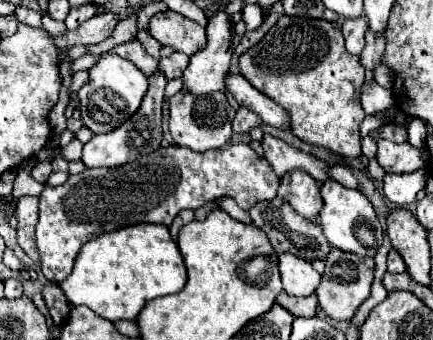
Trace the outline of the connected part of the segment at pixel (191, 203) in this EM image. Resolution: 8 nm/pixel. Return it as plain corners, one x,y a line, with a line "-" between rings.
229,144
221,150
195,152
191,148
167,146
157,148
149,156
141,156
135,162
123,164
121,168
87,168
81,174
71,176
61,186
45,186
39,194
39,222
37,222
37,248
41,256
41,270
47,280
61,282
73,270
73,262
85,242
101,236
103,232
113,232
123,226
155,222
171,226
173,218
183,210
197,210
207,202
219,198
233,198
239,208
249,210
253,204
261,200
273,200
277,196
279,176
273,172
271,164
255,154
255,150
247,144

